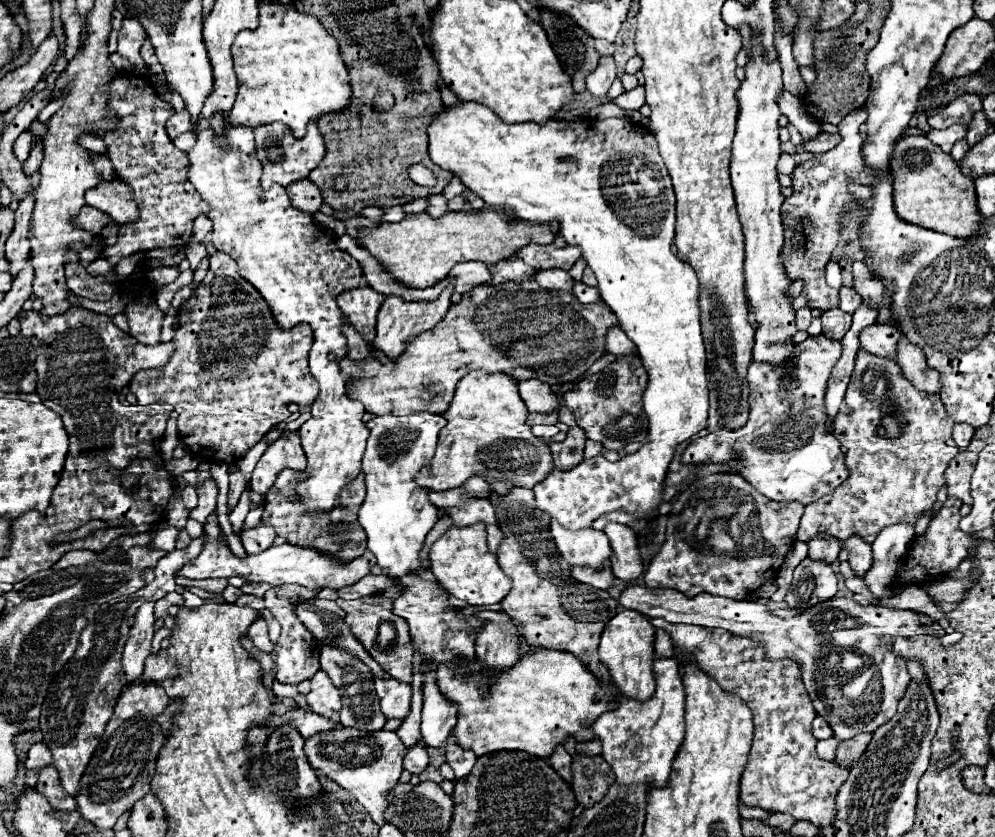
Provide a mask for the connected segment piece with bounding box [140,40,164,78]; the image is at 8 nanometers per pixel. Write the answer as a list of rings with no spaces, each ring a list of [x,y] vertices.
[[[146,40],[144,42],[144,46],[142,46],[142,58],[144,58],[144,62],[146,62],[146,66],[154,72],[154,74],[158,74],[158,76],[162,76],[164,78],[164,70],[160,68],[160,62],[158,62],[158,58],[156,58],[156,54],[154,54],[154,48],[152,48],[152,44],[150,44],[150,40]]]

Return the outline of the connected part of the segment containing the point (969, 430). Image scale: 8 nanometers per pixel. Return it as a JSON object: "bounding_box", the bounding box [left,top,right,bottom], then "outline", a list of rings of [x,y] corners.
{"bounding_box":[952,424,974,448],"outline":[[[956,424],[954,426],[954,432],[952,432],[952,438],[954,442],[960,446],[960,448],[966,448],[970,444],[974,436],[974,428],[972,426],[966,426],[966,424]]]}

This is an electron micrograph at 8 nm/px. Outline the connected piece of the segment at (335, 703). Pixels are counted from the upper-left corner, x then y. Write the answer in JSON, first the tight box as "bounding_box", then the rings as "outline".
{"bounding_box":[306,670,342,724],"outline":[[[318,670],[316,676],[310,682],[312,682],[312,690],[306,696],[306,700],[310,704],[310,710],[328,718],[328,720],[332,720],[334,724],[338,724],[342,708],[338,688],[334,688],[334,684],[330,682],[330,678],[324,670]]]}

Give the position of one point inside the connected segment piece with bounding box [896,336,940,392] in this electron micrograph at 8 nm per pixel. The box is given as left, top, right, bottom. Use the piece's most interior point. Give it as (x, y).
(911, 358)

